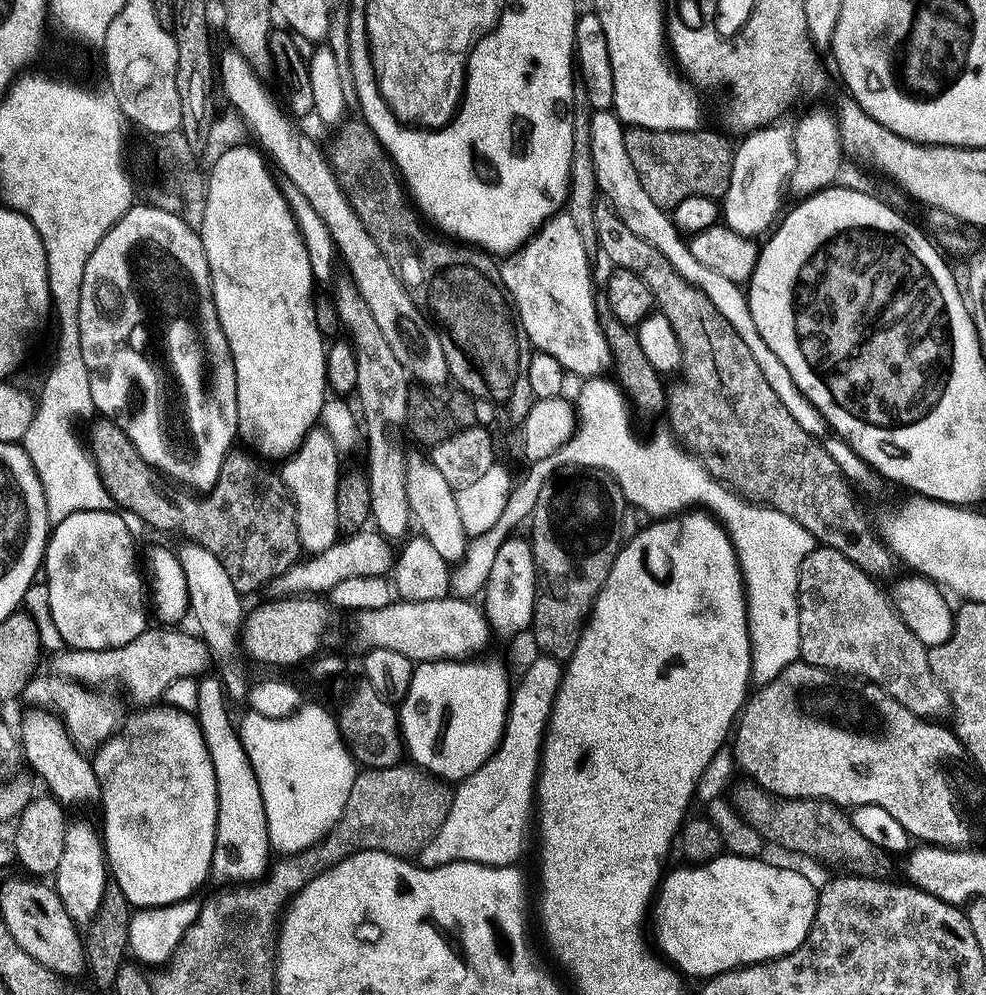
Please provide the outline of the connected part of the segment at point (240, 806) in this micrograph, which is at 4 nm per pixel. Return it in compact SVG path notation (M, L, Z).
M208 679L199 681L200 705L194 712L200 721L200 729L212 755L220 799L220 829L216 831L212 876L215 880L226 882L225 884L243 886L262 880L268 874L268 855L273 855L274 849L268 837L268 819L266 806L262 802L262 786L258 786L258 774L254 774L254 766L246 754L246 746L240 739L237 725L235 722L233 724L232 716L228 713L228 693L219 679Z

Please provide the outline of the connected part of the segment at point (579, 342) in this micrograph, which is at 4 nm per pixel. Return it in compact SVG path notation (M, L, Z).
M568 218L557 232L551 226L545 227L543 230L537 231L534 238L529 240L515 255L505 260L508 261L505 262L499 279L502 284L502 279L504 279L503 287L518 313L518 324L526 340L526 335L528 335L529 342L536 347L536 350L545 356L552 356L560 363L560 367L564 369L565 373L572 375L573 372L576 376L584 376L583 378L603 377L604 371L607 368L609 371L613 367L613 354L606 334L603 333L600 325L599 314L590 303L590 296L588 300L592 268L588 265L590 257L583 245L578 226Z

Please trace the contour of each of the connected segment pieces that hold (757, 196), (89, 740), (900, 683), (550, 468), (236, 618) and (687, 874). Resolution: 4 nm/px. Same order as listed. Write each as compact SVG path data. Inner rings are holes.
M777 122L766 128L758 128L741 139L744 141L730 163L732 177L729 180L726 200L736 205L726 221L728 228L744 234L767 233L781 215L780 203L784 200L784 190L786 194L786 187L796 168L795 131L791 123L784 123Z
M48 670L40 673L31 677L22 695L23 701L32 703L33 707L53 710L61 715L72 741L83 753L99 751L101 745L116 734L120 724L118 712L112 707L109 693L90 691L85 685L62 679Z
M820 546L817 547L815 552L810 553L806 558L806 562L802 562L802 570L800 571L800 660L810 666L826 668L831 672L843 672L846 676L858 676L870 684L877 684L879 688L884 688L886 694L890 694L895 700L902 702L902 706L906 706L914 715L925 718L940 718L936 716L942 715L947 708L949 711L950 697L932 673L932 667L928 661L929 649L906 626L906 622L897 612L889 595L887 593L885 595L883 590L878 588L876 584L877 581L872 576L863 572L857 564L850 562L850 558L846 558L846 554L842 554L838 550Z
M550 457L542 461L533 463L528 469L530 469L526 476L513 487L513 490L509 496L509 502L506 504L506 510L502 514L502 518L496 523L494 528L490 532L486 532L484 535L480 535L476 539L471 539L469 541L468 550L461 562L455 565L455 568L452 571L452 593L453 597L457 600L471 600L477 599L477 595L480 595L487 589L488 580L490 572L494 568L494 561L498 558L498 552L505 544L505 542L511 539L515 532L514 530L524 521L526 521L536 510L541 498L542 498L542 489L545 490L549 487L553 476L559 471L559 463L555 457Z
M186 542L180 549L177 549L177 556L179 558L179 564L183 568L183 572L186 574L187 586L190 590L191 598L191 613L198 622L200 629L199 633L201 639L211 650L213 657L217 661L228 661L232 659L238 652L240 652L240 635L243 631L244 621L246 619L246 607L242 604L242 594L230 581L230 576L226 572L226 568L222 566L222 562L218 561L218 558L214 554L210 553L200 544L195 542Z
M725 854L719 860L712 860L708 864L699 866L680 866L677 872L669 871L665 875L654 900L654 920L656 916L656 944L659 955L673 968L679 970L685 977L704 976L711 978L720 976L724 972L733 972L736 968L748 968L752 964L768 964L771 960L780 960L784 956L794 954L804 945L812 929L816 917L818 903L818 888L815 888L800 872L791 872L788 868L779 868L776 864L767 864L767 859L757 858L747 860L741 856Z

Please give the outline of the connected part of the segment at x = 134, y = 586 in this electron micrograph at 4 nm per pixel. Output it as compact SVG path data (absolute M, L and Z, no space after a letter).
M82 512L51 529L43 575L48 575L48 612L56 632L69 649L105 652L130 646L148 631L150 596L136 561L138 540L131 536L121 513Z

